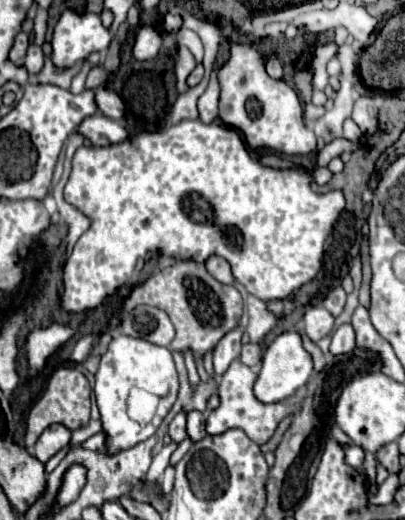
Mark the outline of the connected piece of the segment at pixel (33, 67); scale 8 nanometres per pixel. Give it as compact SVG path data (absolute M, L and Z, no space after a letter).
M30 44L28 48L28 54L26 54L26 60L24 60L24 66L28 70L28 74L38 74L44 66L44 54L42 54L42 48L36 46L36 44Z

